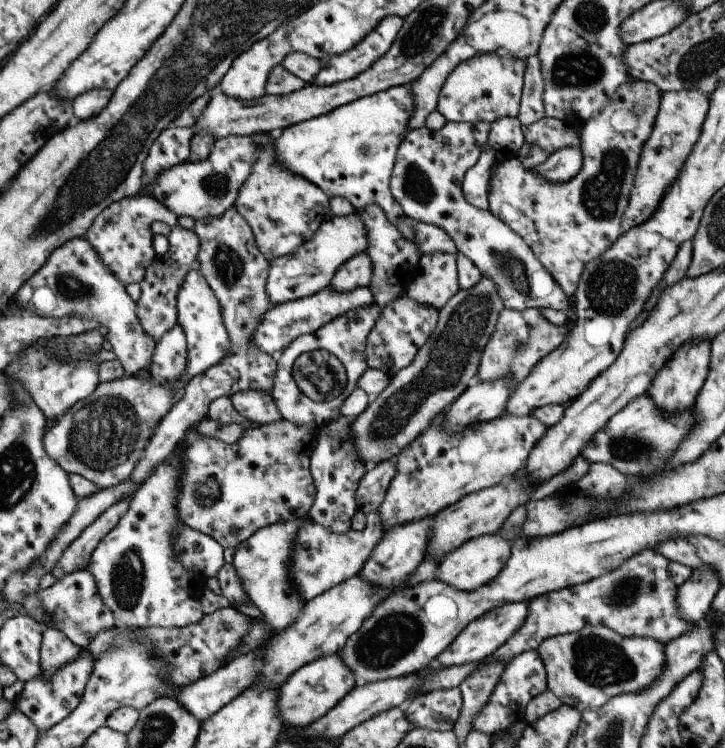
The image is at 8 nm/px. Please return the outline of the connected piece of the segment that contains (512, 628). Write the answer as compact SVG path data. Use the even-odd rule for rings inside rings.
M519 601L519 604L507 603L502 607L488 610L479 618L473 619L467 626L463 627L463 630L459 631L451 644L436 656L434 663L441 667L464 665L489 656L522 625L527 607L527 601Z

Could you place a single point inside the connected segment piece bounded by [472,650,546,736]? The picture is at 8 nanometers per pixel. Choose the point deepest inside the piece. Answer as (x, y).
(523, 677)

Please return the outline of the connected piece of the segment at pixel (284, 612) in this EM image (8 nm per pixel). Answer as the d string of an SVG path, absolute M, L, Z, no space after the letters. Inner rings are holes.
M303 519L290 523L277 523L256 530L247 540L234 548L231 564L246 597L257 608L261 620L271 628L271 635L280 633L300 613L303 601L290 584L288 552L292 538Z

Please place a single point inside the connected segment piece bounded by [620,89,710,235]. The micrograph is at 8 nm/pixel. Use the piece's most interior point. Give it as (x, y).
(677, 125)

